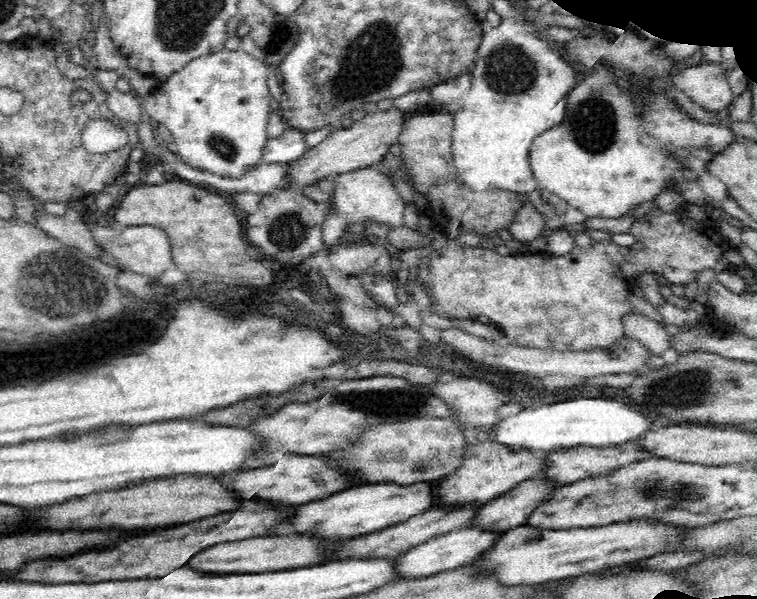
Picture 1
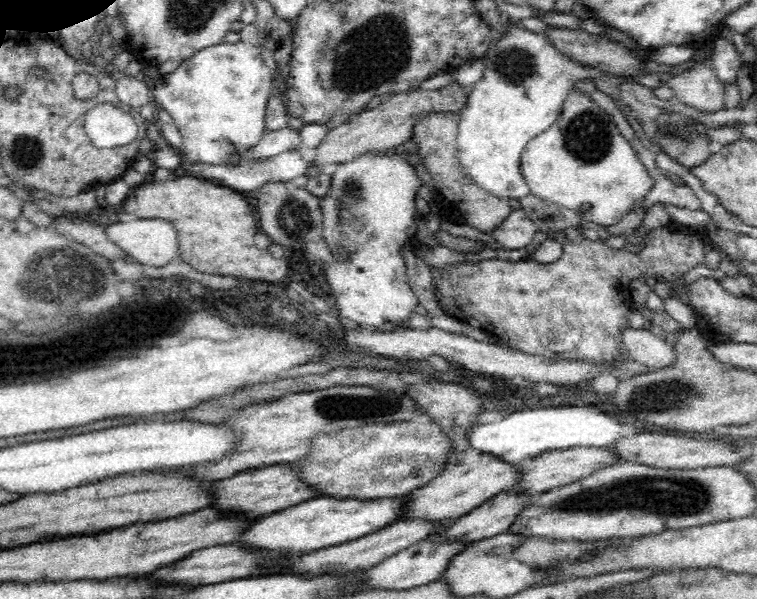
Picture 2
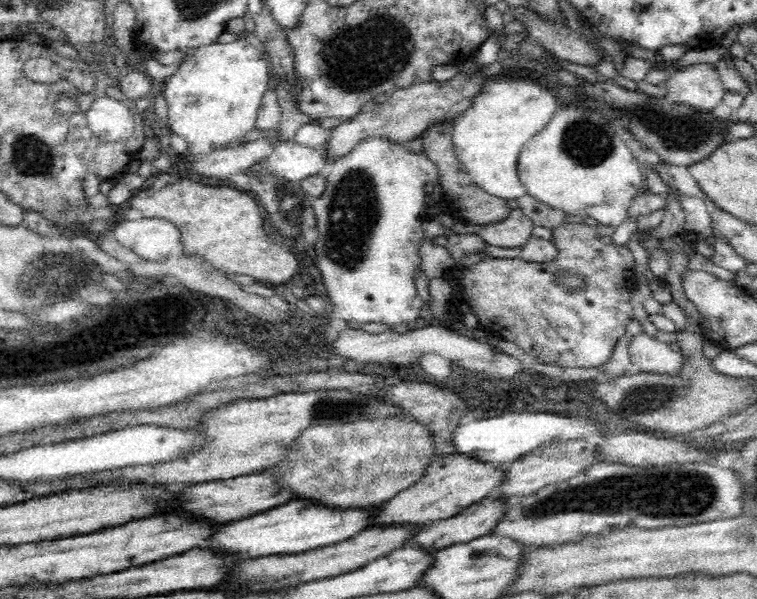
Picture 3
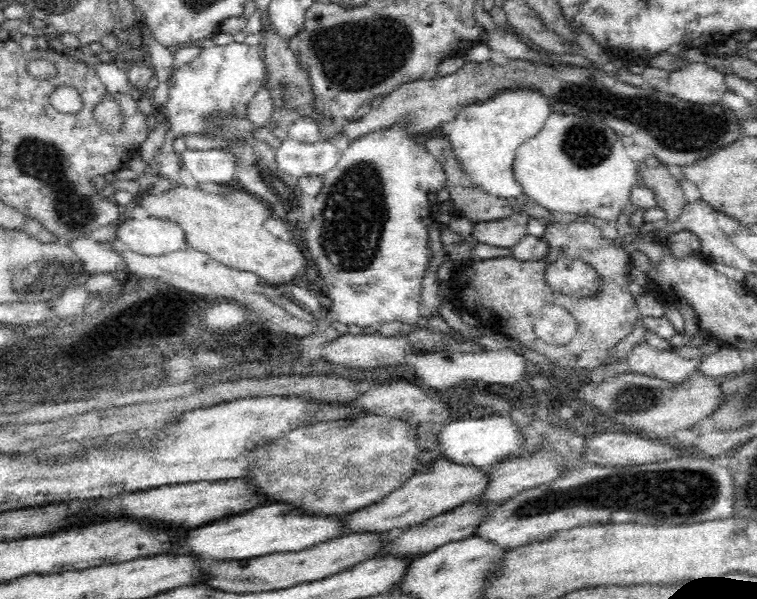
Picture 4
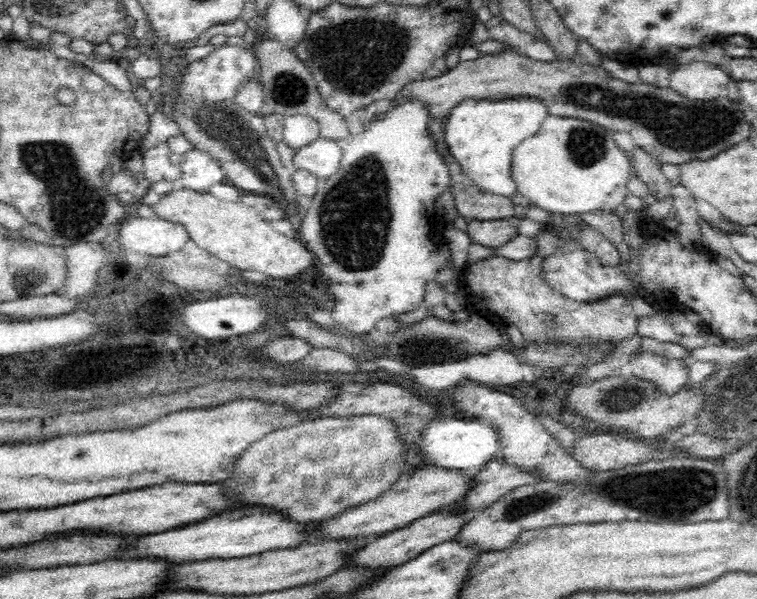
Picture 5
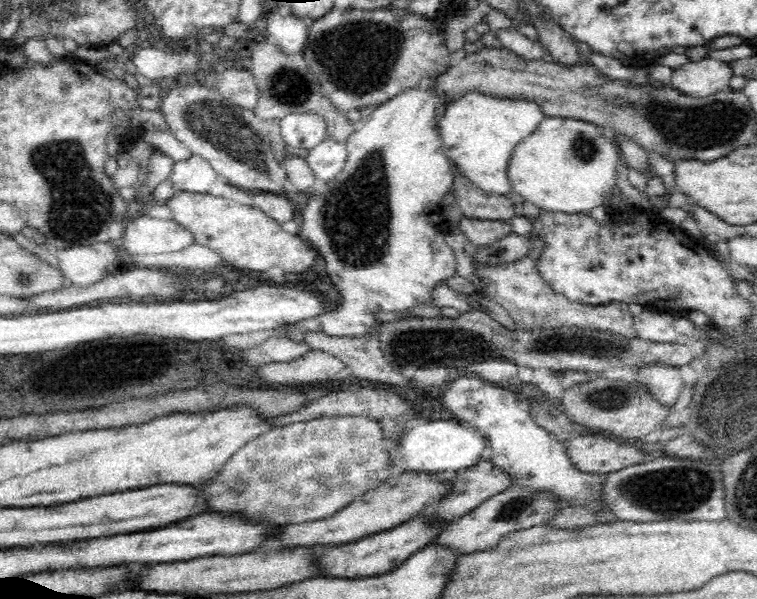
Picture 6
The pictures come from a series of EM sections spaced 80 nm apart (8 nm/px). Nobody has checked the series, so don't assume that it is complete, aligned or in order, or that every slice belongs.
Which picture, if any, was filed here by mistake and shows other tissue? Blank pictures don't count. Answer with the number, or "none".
none

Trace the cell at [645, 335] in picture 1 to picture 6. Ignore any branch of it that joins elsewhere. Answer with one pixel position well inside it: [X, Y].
[663, 383]

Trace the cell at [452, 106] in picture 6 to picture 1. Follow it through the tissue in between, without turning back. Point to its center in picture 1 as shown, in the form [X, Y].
[519, 80]

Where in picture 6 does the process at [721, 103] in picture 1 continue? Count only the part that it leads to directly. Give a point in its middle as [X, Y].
[707, 77]

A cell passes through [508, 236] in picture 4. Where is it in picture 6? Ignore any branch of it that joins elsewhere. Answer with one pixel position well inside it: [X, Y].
[480, 233]

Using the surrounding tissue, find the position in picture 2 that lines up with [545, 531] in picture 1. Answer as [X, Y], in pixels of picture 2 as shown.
[540, 537]

